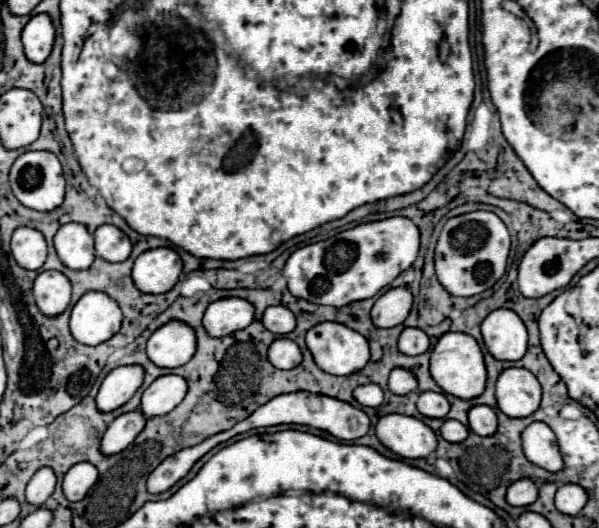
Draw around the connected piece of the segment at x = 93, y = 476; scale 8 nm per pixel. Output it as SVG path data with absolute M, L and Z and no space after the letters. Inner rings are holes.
M78 462L66 472L62 480L62 492L70 502L80 502L96 480L98 480L98 470L94 470L90 462Z

